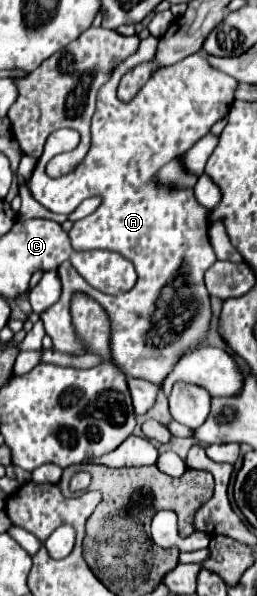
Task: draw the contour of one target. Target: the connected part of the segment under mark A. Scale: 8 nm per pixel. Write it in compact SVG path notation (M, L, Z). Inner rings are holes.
M155 37L143 39L137 53L121 61L97 93L97 109L91 119L91 147L75 171L57 179L46 173L46 164L57 153L71 151L79 143L77 131L59 129L47 138L43 153L27 181L31 197L55 213L71 213L79 201L101 195L101 207L77 221L69 231L71 243L77 251L117 251L135 263L139 275L131 291L121 297L111 297L93 289L69 263L63 263L57 269L63 283L61 299L41 313L45 333L53 339L53 349L69 355L87 353L87 347L71 321L71 297L75 293L85 293L99 301L109 317L113 359L129 377L147 381L163 381L173 371L173 363L181 357L181 349L189 349L205 337L211 321L211 307L203 273L217 259L207 235L209 209L197 203L191 189L177 191L155 187L153 175L165 163L191 149L221 117L227 115L237 89L233 77L213 69L203 55L195 53L171 67L155 71L153 79L149 79L129 103L123 103L117 97L119 79L127 69L151 61L155 49ZM159 265L165 265L165 269L159 271Z

